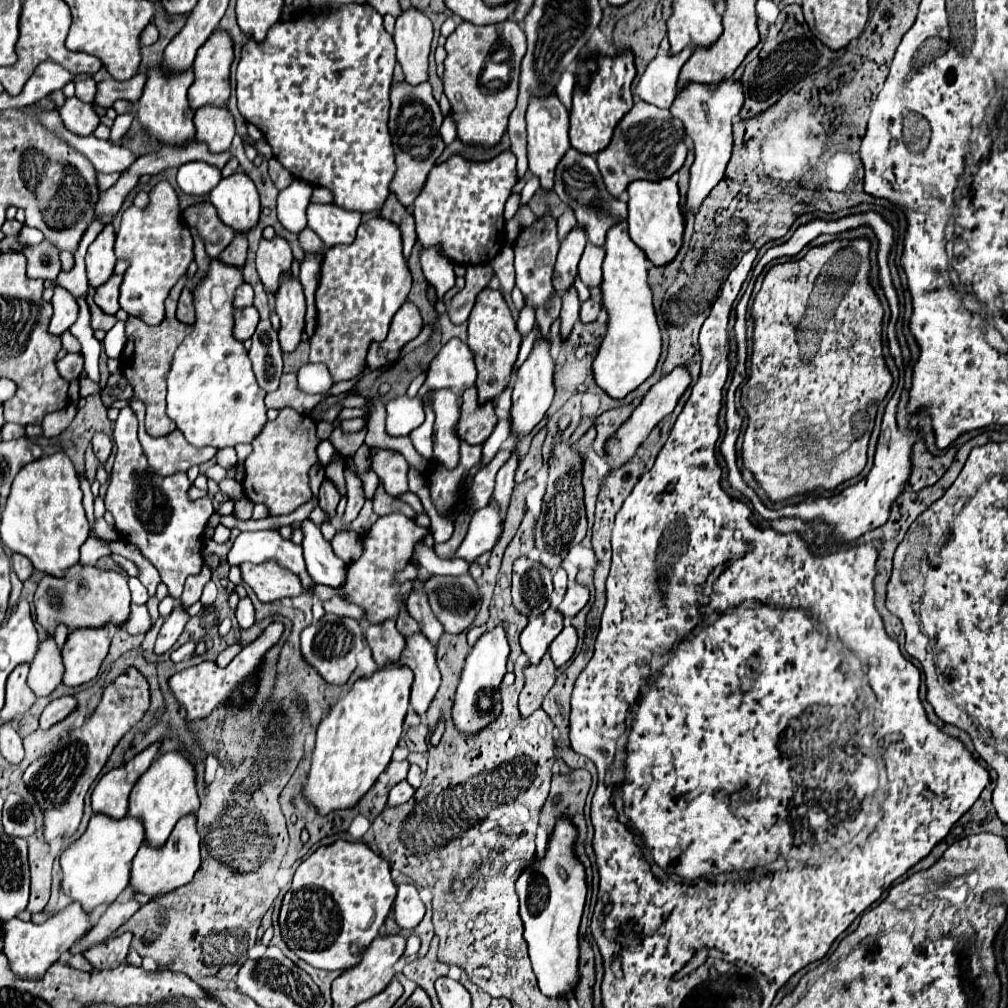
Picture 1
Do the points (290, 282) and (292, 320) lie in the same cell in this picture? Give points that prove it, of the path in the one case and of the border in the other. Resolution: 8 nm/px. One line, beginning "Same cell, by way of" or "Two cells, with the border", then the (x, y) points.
Same cell, by way of (294, 301)

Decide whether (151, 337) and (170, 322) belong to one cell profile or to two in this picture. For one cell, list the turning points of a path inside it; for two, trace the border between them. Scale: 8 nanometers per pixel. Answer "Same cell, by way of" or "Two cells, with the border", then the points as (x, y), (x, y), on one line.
Same cell, by way of (162, 334)

